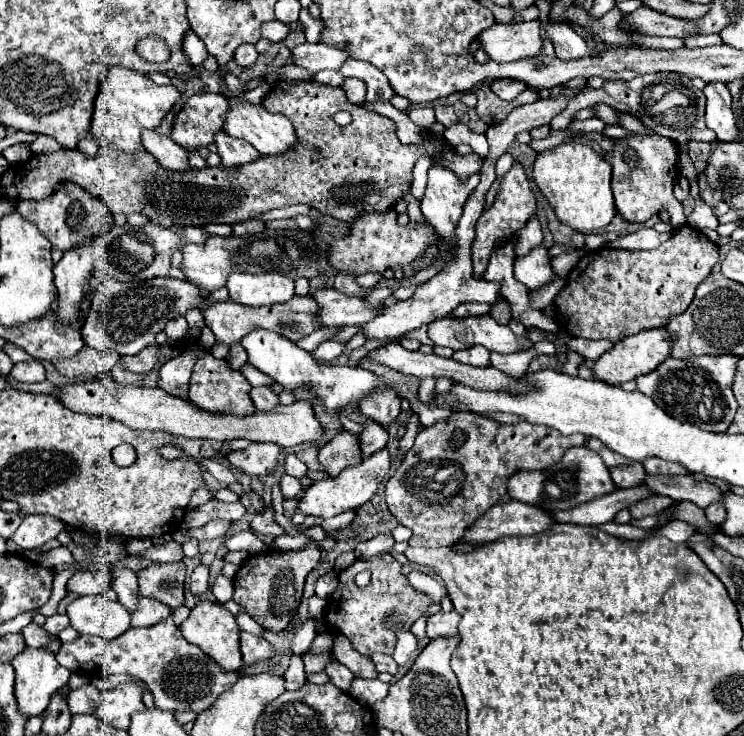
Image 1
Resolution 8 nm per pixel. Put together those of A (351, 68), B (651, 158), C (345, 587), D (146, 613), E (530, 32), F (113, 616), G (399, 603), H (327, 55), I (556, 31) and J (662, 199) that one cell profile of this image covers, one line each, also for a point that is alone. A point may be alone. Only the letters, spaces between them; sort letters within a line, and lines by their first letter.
A
B J
C G
D
E
F
H
I

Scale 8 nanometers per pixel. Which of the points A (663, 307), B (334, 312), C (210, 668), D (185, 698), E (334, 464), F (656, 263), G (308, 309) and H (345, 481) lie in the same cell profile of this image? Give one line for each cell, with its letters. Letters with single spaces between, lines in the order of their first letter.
A F
B
C D
E
G
H

